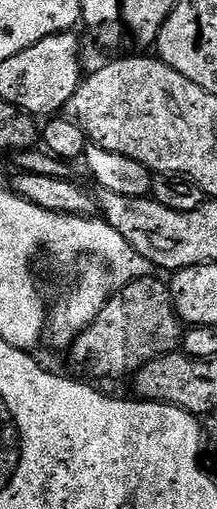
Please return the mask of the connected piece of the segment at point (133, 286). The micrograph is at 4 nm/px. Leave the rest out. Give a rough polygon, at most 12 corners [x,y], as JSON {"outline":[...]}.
{"outline":[[167,281],[123,283],[71,344],[80,376],[120,378],[181,349]]}

